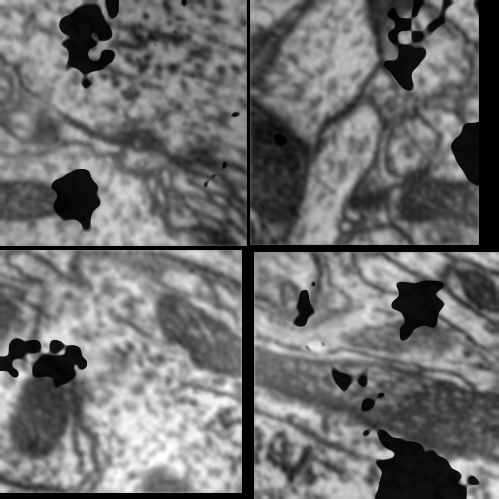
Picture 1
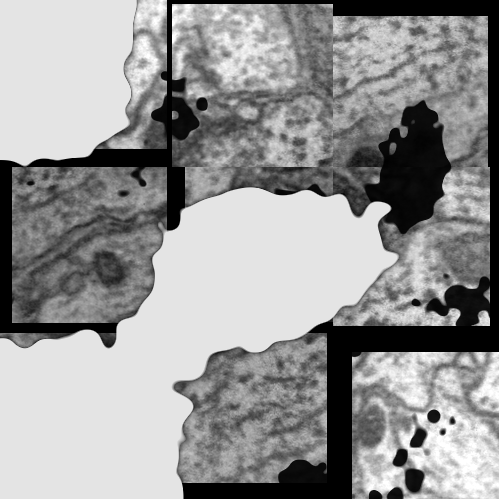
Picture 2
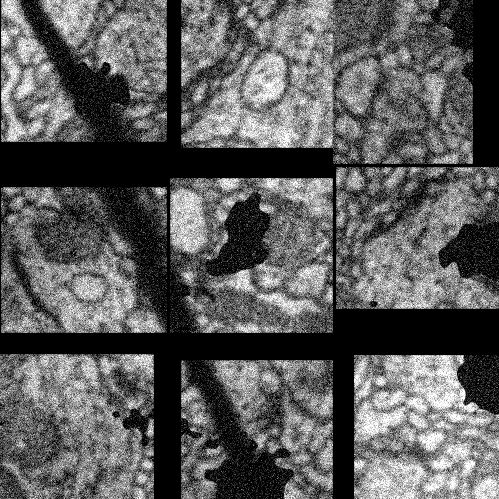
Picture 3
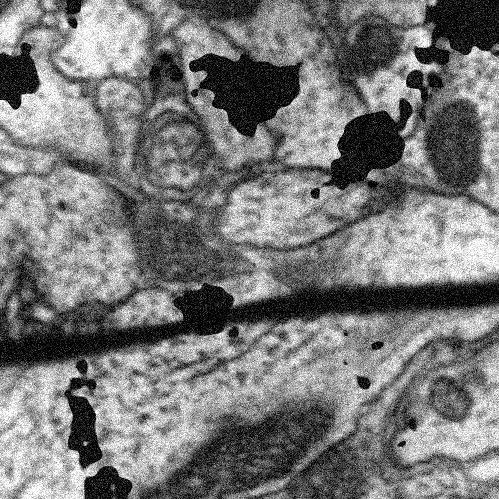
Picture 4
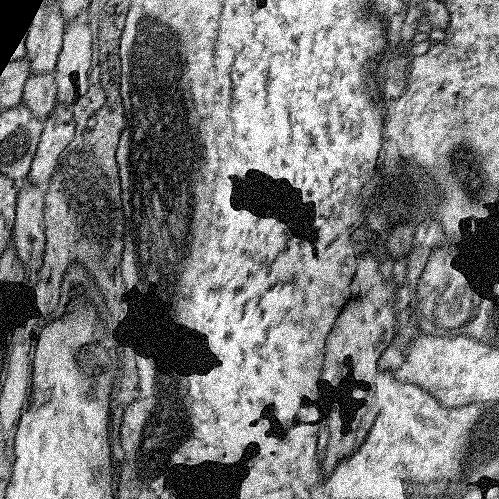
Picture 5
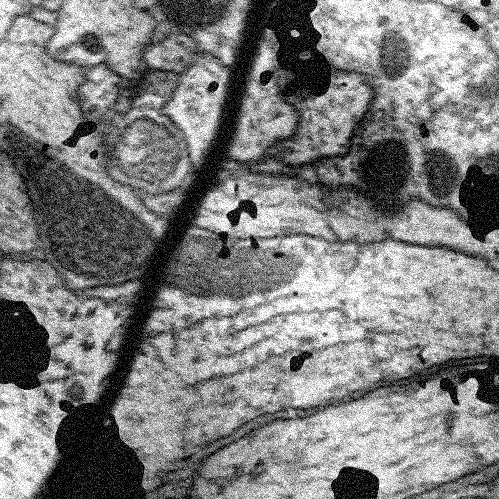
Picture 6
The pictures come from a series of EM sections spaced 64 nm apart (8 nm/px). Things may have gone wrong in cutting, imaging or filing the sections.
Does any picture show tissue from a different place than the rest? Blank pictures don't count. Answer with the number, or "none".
3

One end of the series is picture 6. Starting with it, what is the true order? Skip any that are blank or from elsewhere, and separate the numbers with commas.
6, 2, 4, 5, 1

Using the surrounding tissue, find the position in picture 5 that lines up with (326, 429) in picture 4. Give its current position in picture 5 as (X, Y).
(142, 237)

